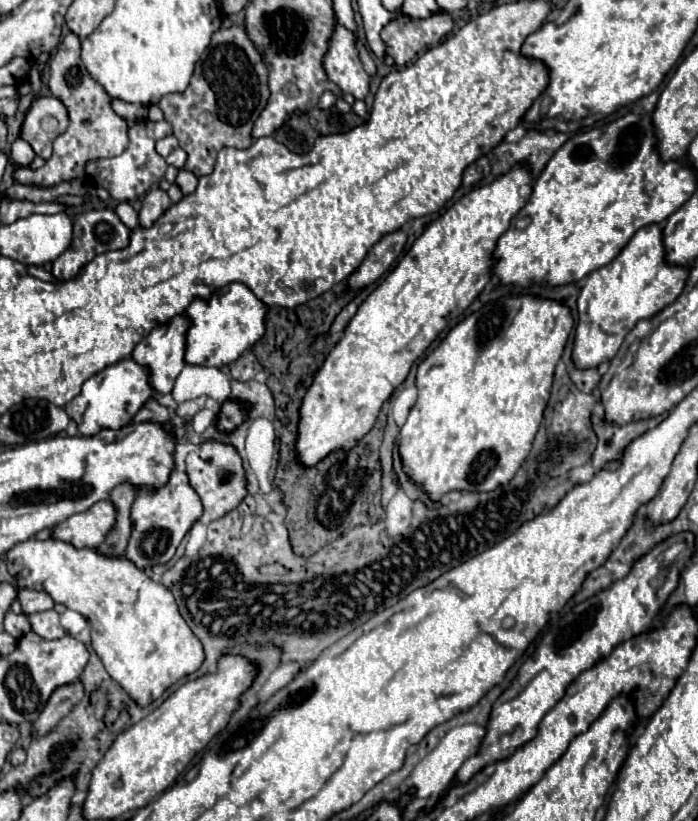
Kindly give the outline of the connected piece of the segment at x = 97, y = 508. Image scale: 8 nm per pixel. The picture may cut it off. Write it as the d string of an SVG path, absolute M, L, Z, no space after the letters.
M110 500L96 502L86 512L74 514L54 526L52 538L72 544L74 548L96 548L116 522L116 510Z

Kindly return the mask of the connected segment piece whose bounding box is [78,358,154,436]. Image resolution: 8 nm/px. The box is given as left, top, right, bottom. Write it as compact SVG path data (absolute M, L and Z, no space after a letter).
M132 358L120 360L114 366L108 366L104 370L102 382L96 388L94 398L86 404L82 416L78 418L78 430L84 436L94 436L98 434L102 428L112 428L118 430L126 424L132 422L132 416L146 404L148 398L152 398L154 390L148 384L148 370L140 364L136 364Z

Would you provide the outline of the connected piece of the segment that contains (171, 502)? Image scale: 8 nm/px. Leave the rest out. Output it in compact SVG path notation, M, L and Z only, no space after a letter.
M174 470L170 474L170 480L154 492L140 490L136 502L132 504L132 514L130 514L132 536L126 548L126 558L134 562L140 570L144 570L146 566L166 564L174 556L180 540L200 518L200 514L202 514L200 498L188 484L188 476L182 470Z

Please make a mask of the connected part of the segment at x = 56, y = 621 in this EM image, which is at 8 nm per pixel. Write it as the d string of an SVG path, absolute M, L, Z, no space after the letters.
M54 610L30 614L28 620L30 620L30 626L32 626L32 632L36 632L44 640L62 638L66 634L64 628L60 626L60 616Z

